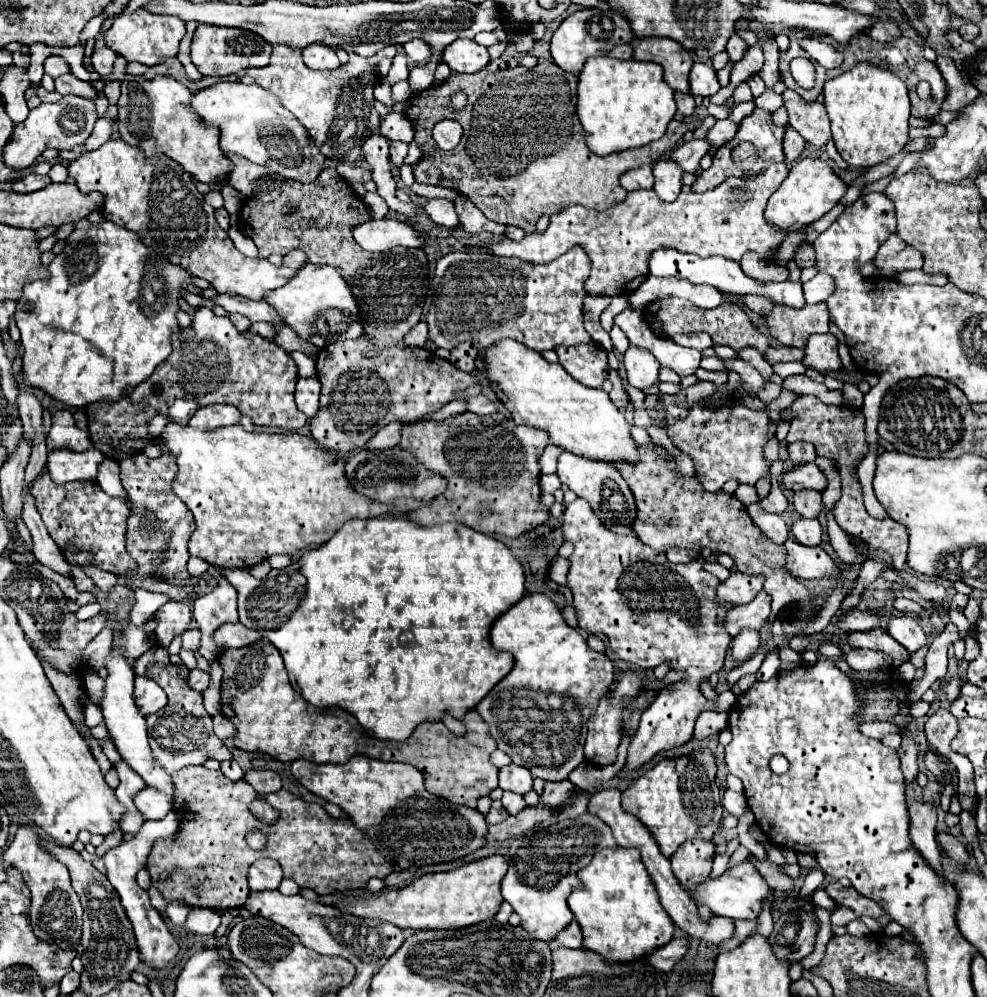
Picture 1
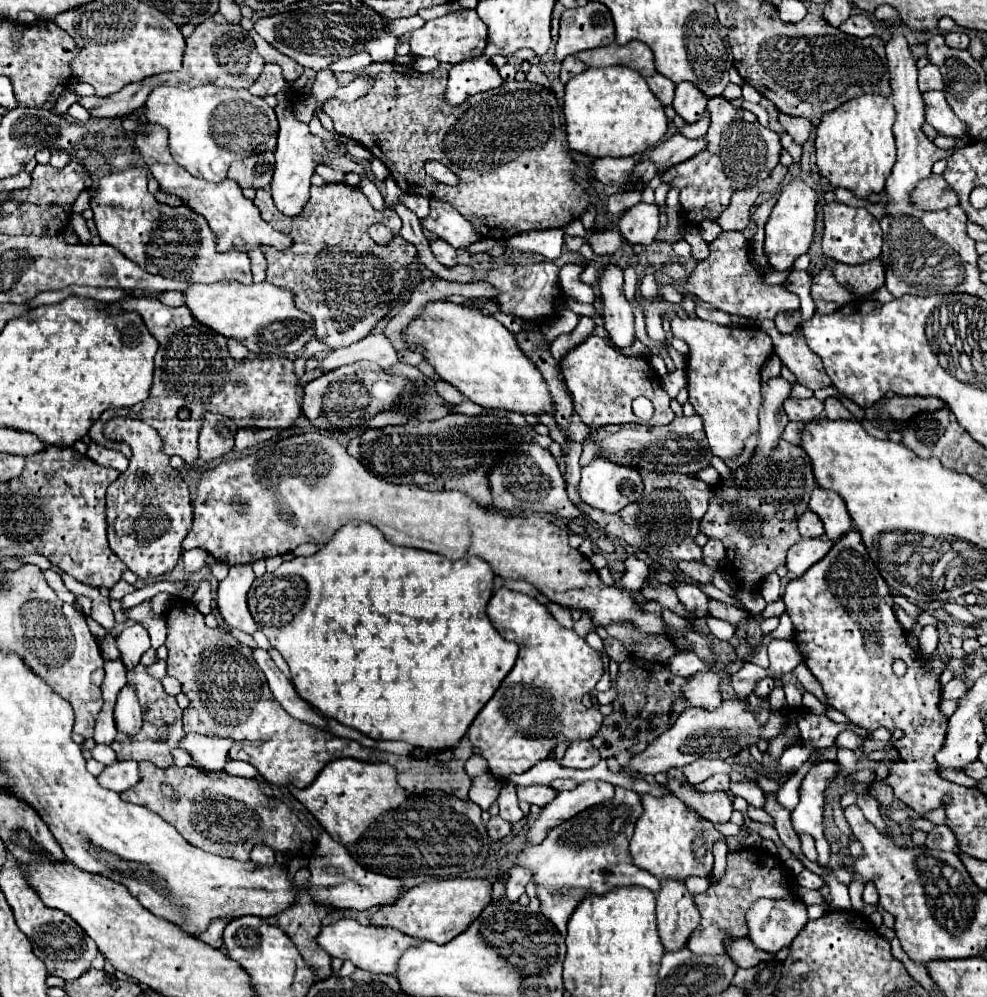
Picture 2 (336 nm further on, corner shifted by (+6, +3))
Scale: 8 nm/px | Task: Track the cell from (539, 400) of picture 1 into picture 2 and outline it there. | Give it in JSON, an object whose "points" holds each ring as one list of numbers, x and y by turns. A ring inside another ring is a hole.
{"points":[[445,300,429,302,423,314,407,326,405,340,423,346,425,358,435,372,461,390,471,402,519,414,555,416,555,402,545,378,521,352,513,334,493,316]]}

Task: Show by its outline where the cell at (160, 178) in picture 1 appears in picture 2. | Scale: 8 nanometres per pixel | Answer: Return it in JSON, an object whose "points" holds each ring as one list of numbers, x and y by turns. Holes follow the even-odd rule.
{"points":[[129,168,99,178,99,186,91,196,91,210,95,214,97,234,105,244,123,252,129,260,139,264,149,274,159,274,183,282,221,282,237,280,251,284,249,256,235,248,217,252,217,236,207,220,189,206,171,208,159,204,147,190,147,170]]}

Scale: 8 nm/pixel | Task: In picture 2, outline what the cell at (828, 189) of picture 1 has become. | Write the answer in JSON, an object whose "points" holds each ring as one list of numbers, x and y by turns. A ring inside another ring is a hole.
{"points":[[791,178,789,182,783,184,777,204,765,224,765,254,767,254,769,264,775,270,791,268,795,258,809,250,811,240,813,240,813,230,815,230,817,200,819,200,817,192,799,178]]}

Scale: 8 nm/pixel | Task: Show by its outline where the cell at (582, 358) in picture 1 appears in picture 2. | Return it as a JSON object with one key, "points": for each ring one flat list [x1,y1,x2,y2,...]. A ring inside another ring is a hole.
{"points":[[589,336,585,342,581,342,577,348,573,348,563,360,561,360,561,374,569,388,569,394,573,398,575,412,579,414,581,422,591,426,607,426,607,424,643,424,633,412,631,402,637,396,647,396,653,406,653,418,647,422,649,426,661,426,669,424,675,414,669,406,671,398,663,390,661,378,657,372,649,366,647,358,639,356,623,356,615,352,603,338]]}

